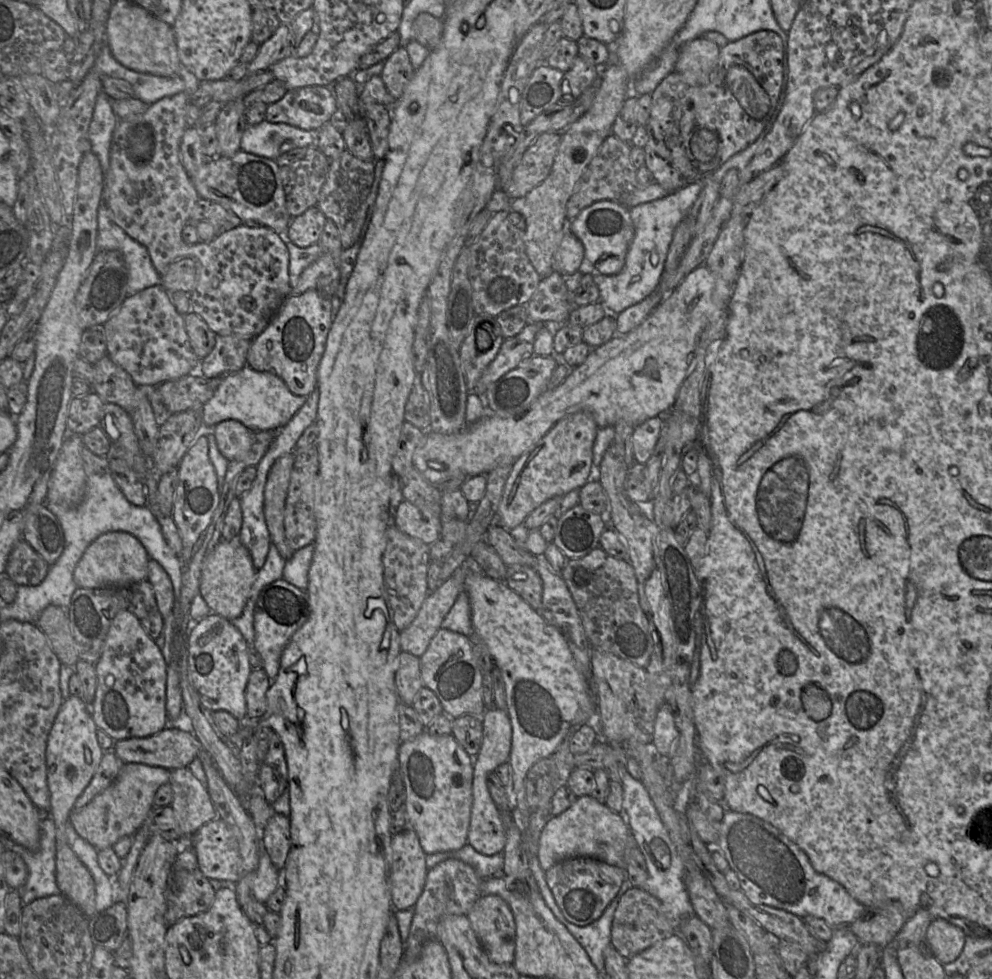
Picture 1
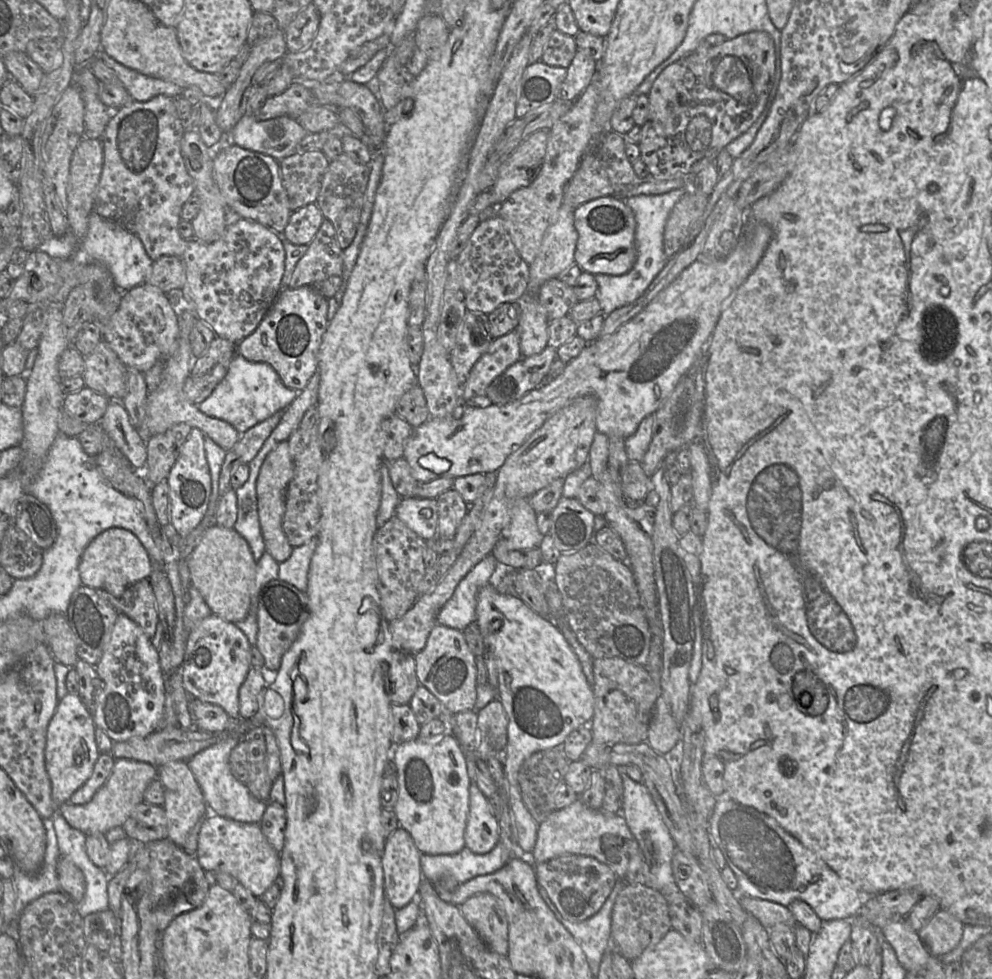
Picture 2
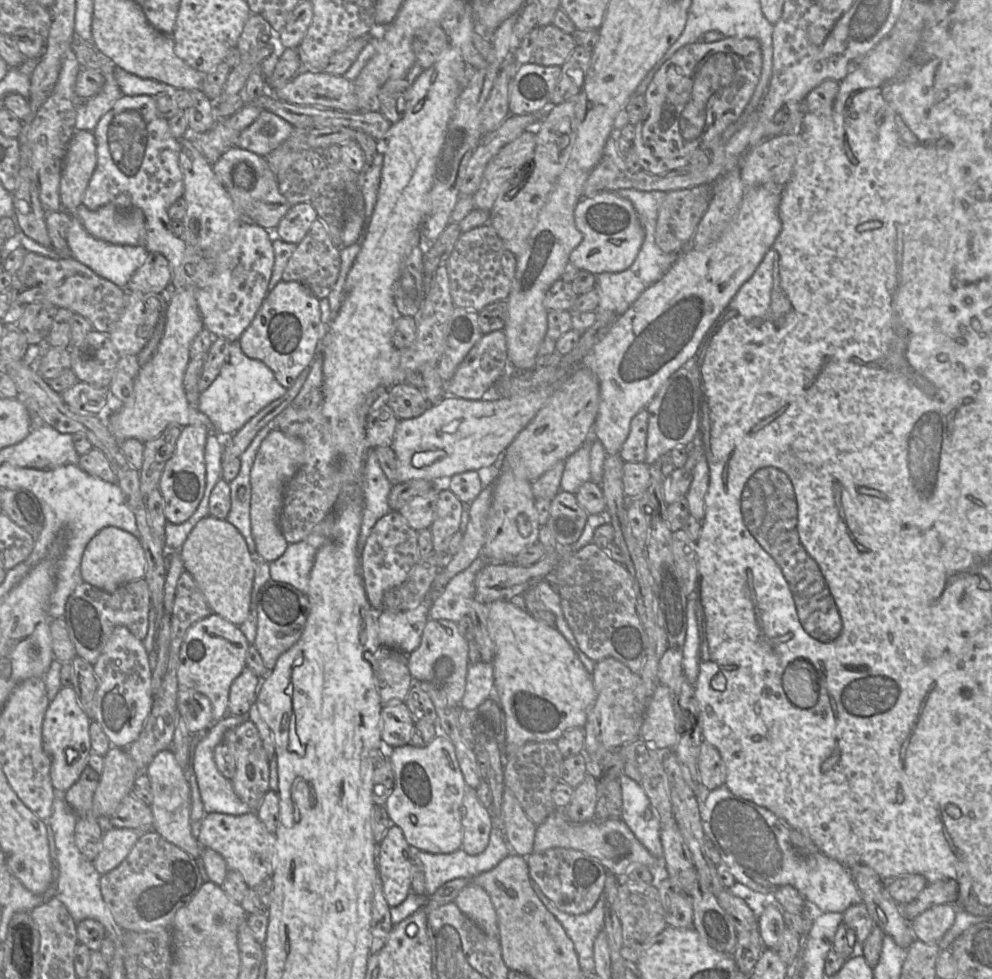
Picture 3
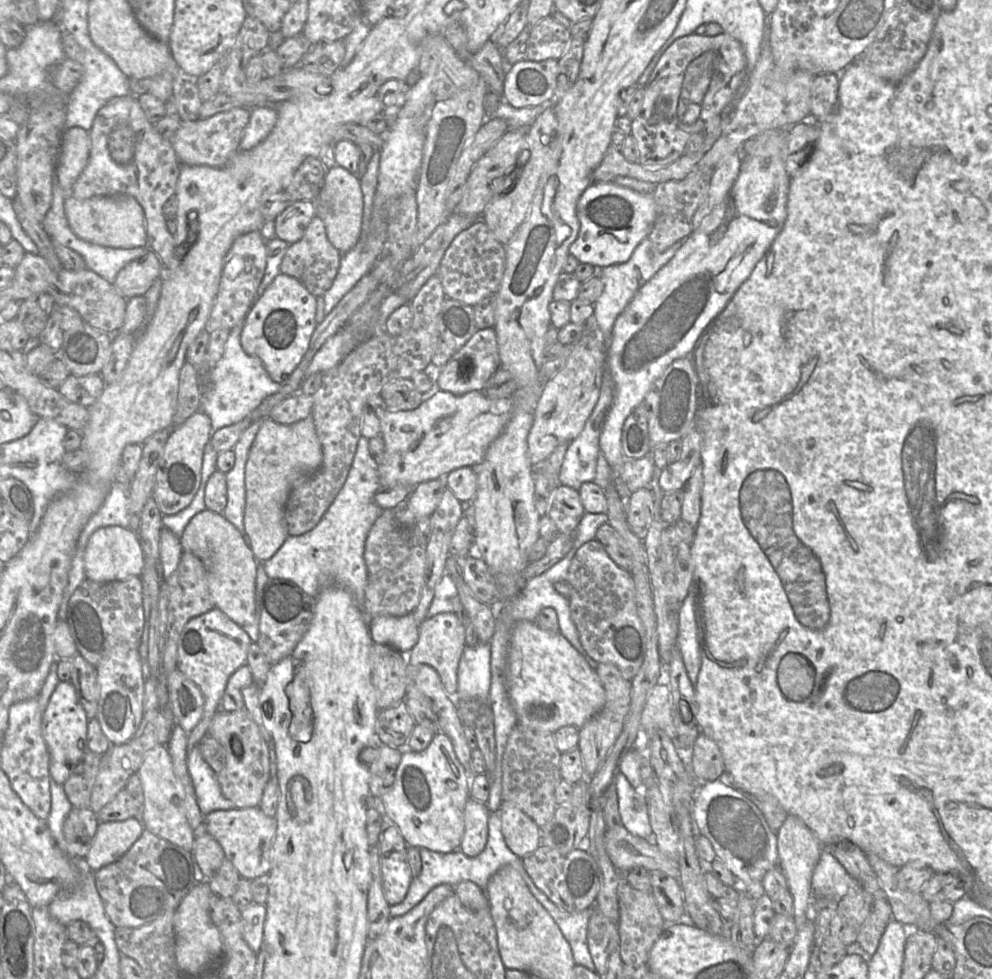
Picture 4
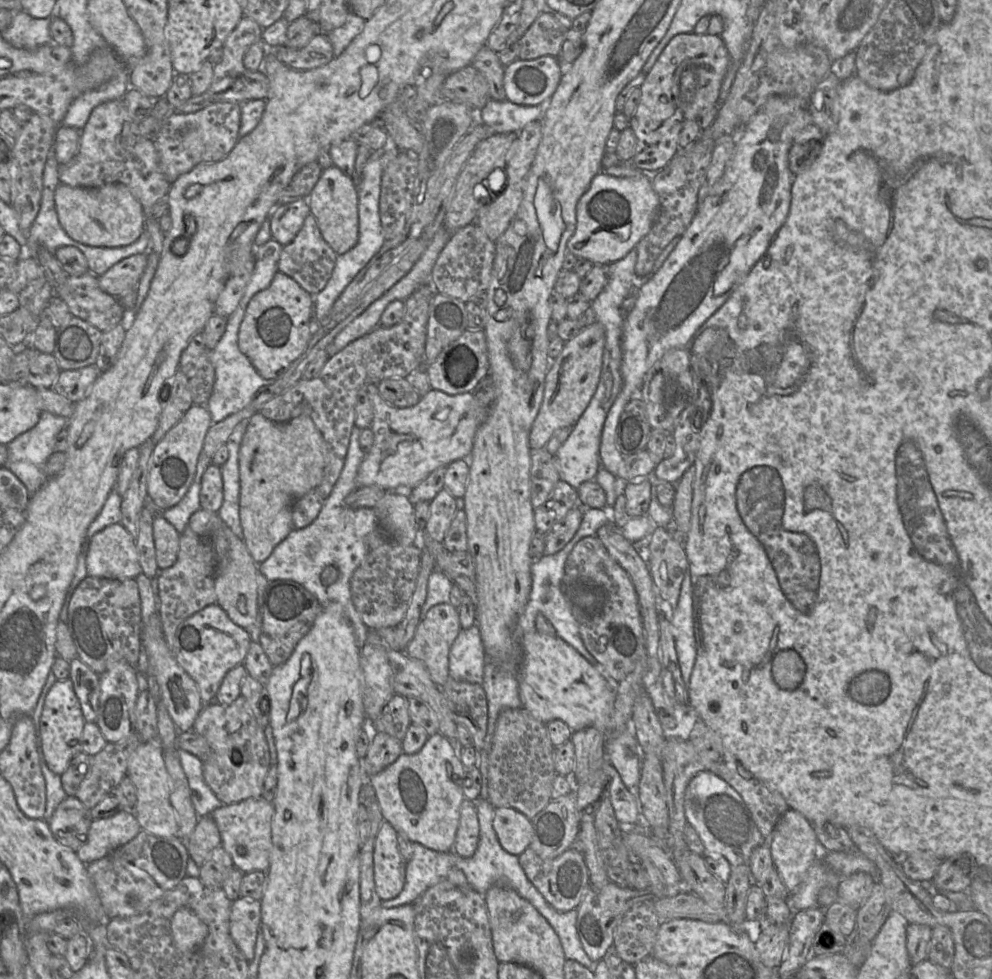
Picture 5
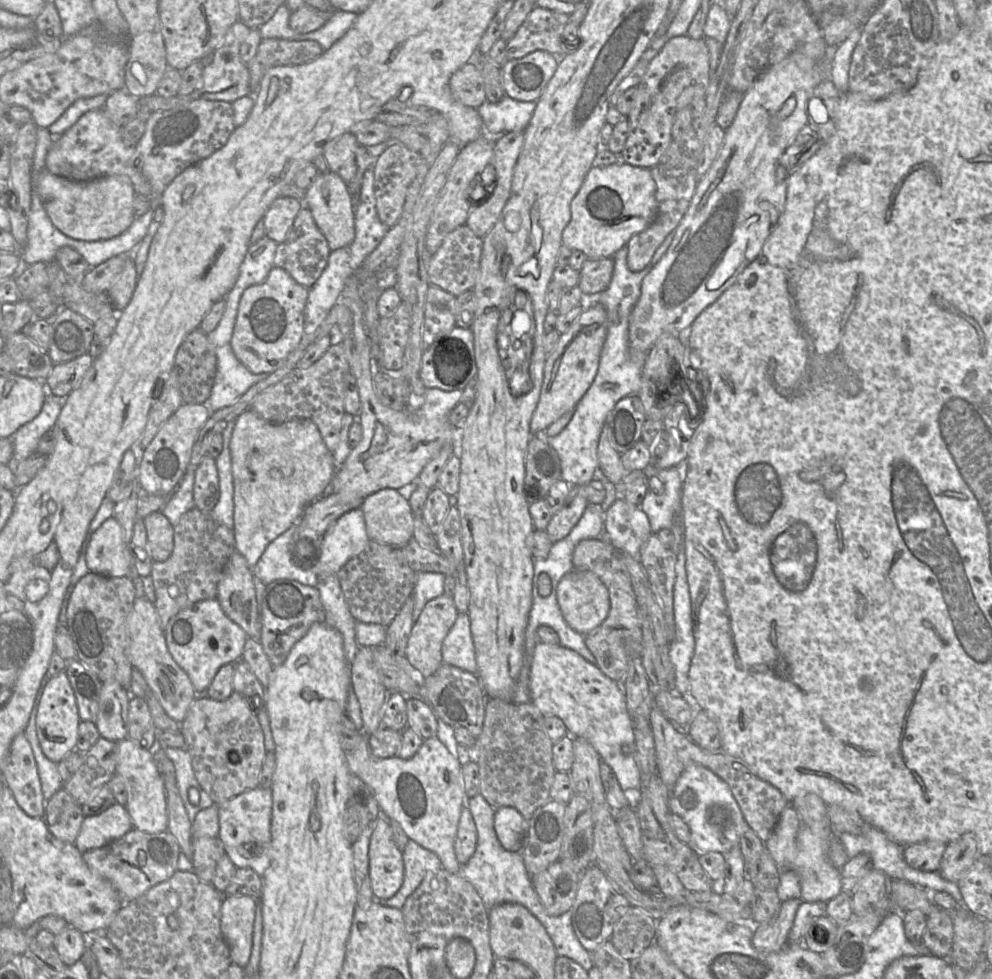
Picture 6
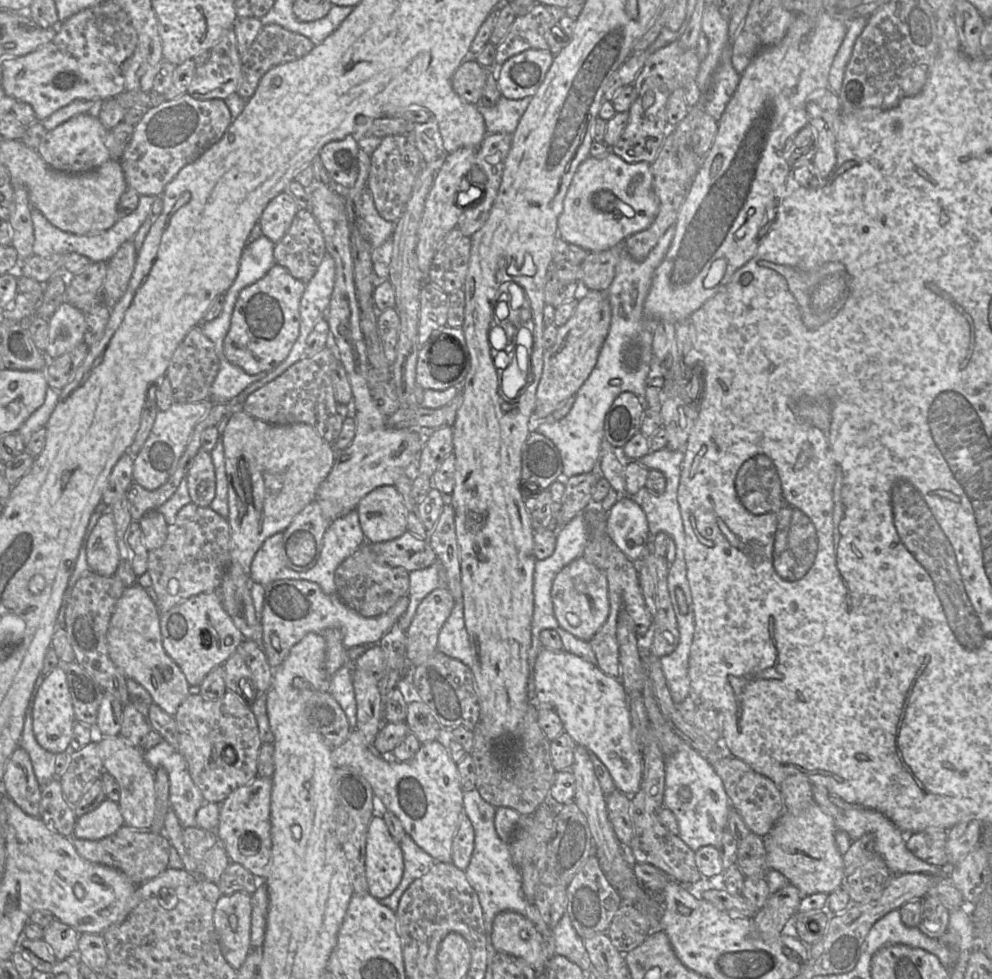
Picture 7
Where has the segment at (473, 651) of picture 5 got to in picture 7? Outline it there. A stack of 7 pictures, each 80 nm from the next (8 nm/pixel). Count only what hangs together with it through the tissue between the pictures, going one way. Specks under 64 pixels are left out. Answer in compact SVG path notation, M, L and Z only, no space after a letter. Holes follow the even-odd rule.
M456 599L454 607L442 626L437 643L438 651L461 661L468 667L473 664L469 636L465 627L462 599Z

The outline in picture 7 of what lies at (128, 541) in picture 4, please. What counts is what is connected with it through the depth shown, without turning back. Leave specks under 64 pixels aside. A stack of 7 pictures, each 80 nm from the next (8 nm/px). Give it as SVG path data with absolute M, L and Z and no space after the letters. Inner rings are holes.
M107 509L93 528L87 543L87 563L90 570L113 576L119 563L119 549L113 516Z

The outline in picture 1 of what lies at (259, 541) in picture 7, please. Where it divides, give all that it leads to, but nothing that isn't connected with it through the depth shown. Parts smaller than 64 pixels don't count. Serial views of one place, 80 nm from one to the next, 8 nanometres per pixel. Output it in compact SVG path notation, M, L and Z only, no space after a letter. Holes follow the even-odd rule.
M293 453L277 458L268 472L264 487L264 516L271 542L286 561L294 552L288 545L284 532L286 496L293 463Z

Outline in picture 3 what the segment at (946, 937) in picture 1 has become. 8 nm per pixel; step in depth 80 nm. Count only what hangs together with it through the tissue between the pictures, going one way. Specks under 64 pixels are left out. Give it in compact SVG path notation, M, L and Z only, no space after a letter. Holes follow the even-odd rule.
M946 903L933 906L910 922L916 939L924 943L938 943L952 927L956 917L956 906Z

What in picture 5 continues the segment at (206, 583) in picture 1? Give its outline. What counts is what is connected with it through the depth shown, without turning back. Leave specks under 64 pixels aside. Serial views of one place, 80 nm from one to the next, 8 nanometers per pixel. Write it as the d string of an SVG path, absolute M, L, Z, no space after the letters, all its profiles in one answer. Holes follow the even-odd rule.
M199 509L189 519L188 527L197 535L208 538L218 559L215 576L216 604L228 617L246 631L256 622L258 563L251 557L243 540L222 521L217 512Z

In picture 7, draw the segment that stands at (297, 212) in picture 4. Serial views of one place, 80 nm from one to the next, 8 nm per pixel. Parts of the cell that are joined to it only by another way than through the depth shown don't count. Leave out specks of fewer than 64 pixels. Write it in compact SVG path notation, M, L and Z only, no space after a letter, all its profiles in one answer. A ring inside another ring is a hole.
M279 193L268 203L260 217L263 235L274 244L278 243L290 229L298 210L298 205L289 193Z

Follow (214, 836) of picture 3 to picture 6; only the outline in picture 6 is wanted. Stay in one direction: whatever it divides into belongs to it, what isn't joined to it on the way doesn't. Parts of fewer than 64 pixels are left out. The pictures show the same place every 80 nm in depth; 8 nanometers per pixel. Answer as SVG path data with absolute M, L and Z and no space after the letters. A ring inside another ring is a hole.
M260 786L218 804L219 834L226 854L236 868L252 868L259 876L270 864L272 789Z

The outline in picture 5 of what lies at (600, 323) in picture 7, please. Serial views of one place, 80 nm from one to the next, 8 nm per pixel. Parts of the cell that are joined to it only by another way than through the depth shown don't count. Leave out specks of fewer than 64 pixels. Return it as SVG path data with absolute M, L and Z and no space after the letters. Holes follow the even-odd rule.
M593 321L575 338L565 342L561 353L551 360L545 378L543 400L530 430L530 449L545 448L554 432L573 427L588 407L597 389L603 364L605 330Z

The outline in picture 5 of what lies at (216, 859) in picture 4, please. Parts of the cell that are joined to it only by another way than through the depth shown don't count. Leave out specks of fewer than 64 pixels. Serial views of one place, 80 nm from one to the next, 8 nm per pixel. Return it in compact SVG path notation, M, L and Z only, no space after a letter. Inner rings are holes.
M211 815L200 817L189 839L183 841L199 868L213 849L222 846L219 830Z

